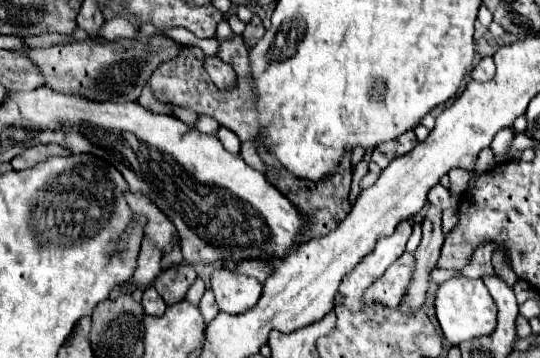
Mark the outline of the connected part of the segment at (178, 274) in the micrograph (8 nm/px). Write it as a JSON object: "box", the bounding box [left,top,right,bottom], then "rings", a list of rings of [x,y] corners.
{"box":[155,264,197,304],"rings":[[[179,264],[179,266],[171,266],[167,270],[163,270],[157,278],[155,278],[155,290],[159,292],[159,296],[165,300],[165,304],[177,304],[185,298],[189,286],[193,284],[193,280],[197,278],[193,266],[189,264]]]}

